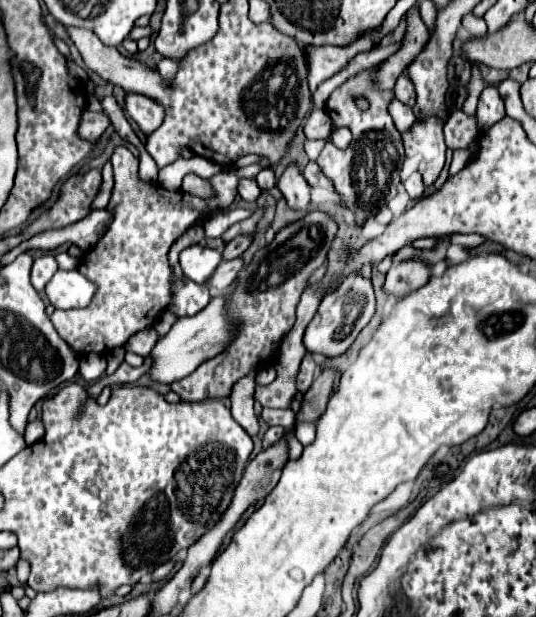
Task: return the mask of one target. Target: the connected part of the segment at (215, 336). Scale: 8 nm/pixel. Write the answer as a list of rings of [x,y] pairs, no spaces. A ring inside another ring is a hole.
[[[221,295],[213,297],[209,301],[209,305],[205,309],[201,309],[197,315],[177,319],[175,325],[171,327],[171,331],[155,343],[153,351],[149,353],[149,357],[153,359],[153,365],[149,369],[151,379],[161,385],[171,385],[179,379],[185,379],[203,361],[221,353],[225,349],[225,345],[229,345],[231,335],[233,335],[233,329],[229,329],[229,317],[225,313],[223,297]]]

